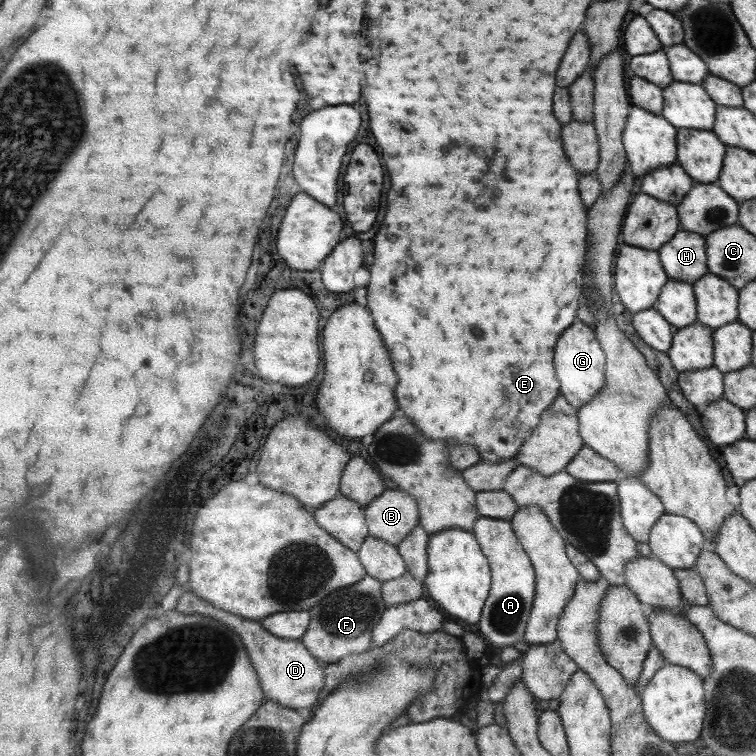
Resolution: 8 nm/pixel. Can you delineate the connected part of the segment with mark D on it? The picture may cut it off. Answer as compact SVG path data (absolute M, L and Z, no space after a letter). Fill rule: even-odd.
M190 590L178 599L175 609L186 614L208 614L208 617L222 621L233 631L236 631L243 639L249 657L259 674L266 699L294 710L310 710L312 706L319 703L321 690L325 688L325 668L328 664L316 658L301 640L280 638L264 628L261 620L245 619L240 615L232 614L230 611L220 610L210 601L204 604L204 600L198 598Z

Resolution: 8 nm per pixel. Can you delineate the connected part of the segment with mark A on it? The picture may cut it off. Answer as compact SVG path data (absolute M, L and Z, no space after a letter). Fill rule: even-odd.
M479 517L473 526L481 551L491 565L491 594L484 603L480 622L477 622L478 630L487 642L502 648L521 640L535 600L535 567L512 527L504 519L486 517Z

